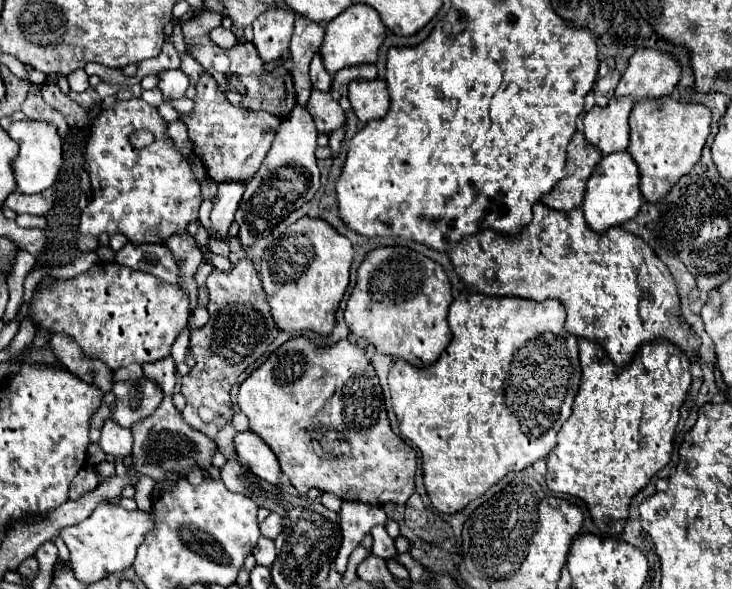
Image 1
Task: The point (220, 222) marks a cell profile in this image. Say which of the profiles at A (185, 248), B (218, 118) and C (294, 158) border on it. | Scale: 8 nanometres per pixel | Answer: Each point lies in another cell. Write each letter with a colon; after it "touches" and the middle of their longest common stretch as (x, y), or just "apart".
A: apart
B: touches (231, 181)
C: touches (239, 201)

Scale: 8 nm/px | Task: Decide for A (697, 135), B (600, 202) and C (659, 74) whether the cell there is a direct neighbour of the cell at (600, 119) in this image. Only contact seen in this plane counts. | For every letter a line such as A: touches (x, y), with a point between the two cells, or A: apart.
A: touches (628, 124)
B: touches (614, 152)
C: touches (626, 94)

